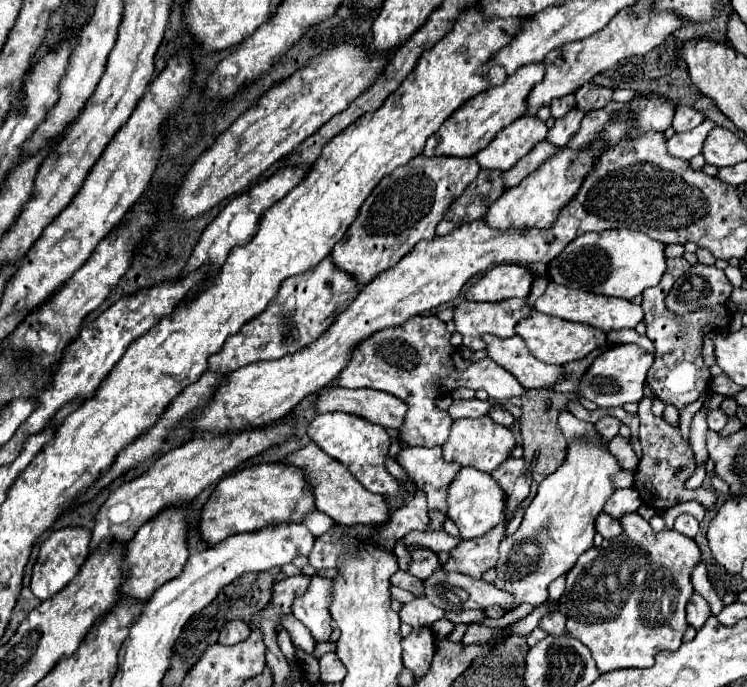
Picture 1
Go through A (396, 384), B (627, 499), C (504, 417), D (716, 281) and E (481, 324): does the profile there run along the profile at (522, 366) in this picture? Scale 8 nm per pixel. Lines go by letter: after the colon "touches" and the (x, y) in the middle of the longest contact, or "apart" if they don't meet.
A: touches (508, 372)
B: apart
C: apart
D: apart
E: touches (494, 335)

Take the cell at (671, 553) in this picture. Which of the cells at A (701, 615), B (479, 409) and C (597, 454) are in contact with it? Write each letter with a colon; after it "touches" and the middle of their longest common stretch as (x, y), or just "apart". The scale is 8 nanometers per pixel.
A: touches (685, 610)
B: apart
C: touches (578, 557)

